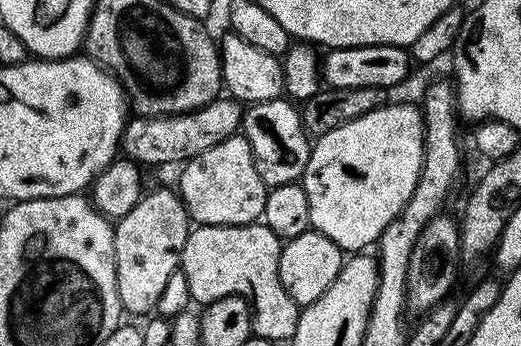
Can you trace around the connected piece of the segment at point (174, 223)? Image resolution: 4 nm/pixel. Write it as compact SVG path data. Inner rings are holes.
M156 188L145 191L140 197L138 206L130 210L130 214L119 217L114 227L114 258L116 259L116 281L118 282L118 298L121 309L125 313L133 312L140 316L143 312L151 313L156 307L158 298L162 298L162 289L166 286L170 274L180 267L180 255L186 246L186 238L190 231L190 217L182 202L179 191L168 188Z

